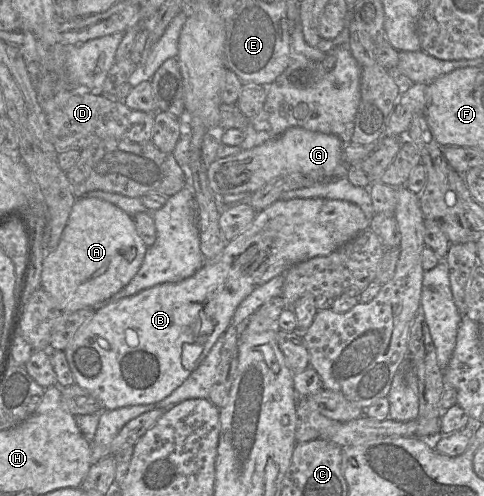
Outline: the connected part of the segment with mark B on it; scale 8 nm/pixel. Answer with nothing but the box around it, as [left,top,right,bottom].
[65,198,370,410]

